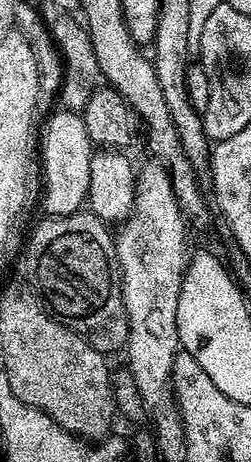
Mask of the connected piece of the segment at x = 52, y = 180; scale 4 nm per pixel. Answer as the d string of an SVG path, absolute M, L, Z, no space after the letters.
M53 111L45 119L40 133L42 208L48 216L68 216L85 207L90 186L90 158L94 151L92 139L86 134L83 115L59 111Z

